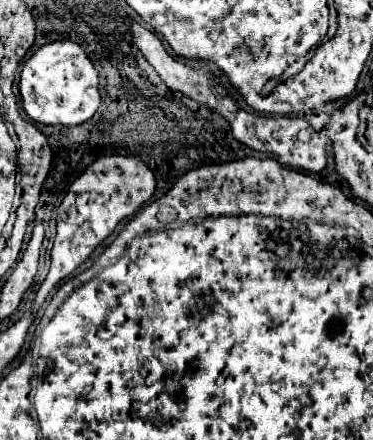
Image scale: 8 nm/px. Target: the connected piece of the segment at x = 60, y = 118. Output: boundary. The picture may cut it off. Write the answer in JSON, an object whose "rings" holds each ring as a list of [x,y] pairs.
{"rings":[[[55,41],[39,47],[25,63],[19,79],[21,103],[29,119],[41,125],[81,125],[93,117],[99,107],[99,75],[73,41]]]}

